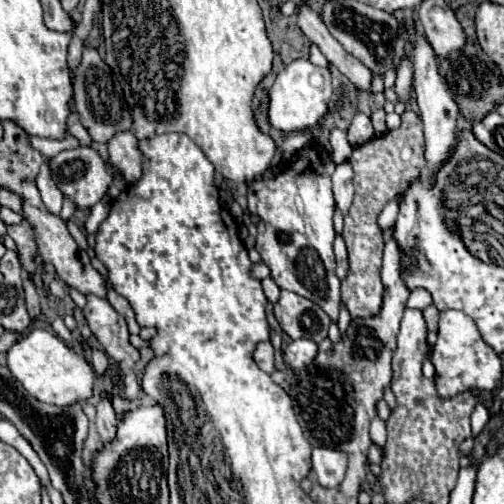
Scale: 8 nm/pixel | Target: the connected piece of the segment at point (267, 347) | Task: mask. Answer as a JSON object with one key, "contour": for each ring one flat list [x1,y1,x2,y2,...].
{"contour":[[258,343,256,347,256,353,254,353,254,359,258,363,258,367,266,373,272,373,274,371,274,347,272,343]]}

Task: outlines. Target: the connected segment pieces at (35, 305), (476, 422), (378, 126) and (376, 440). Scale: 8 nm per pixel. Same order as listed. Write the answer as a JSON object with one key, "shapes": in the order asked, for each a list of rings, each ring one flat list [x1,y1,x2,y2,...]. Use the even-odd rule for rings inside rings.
{"shapes":[[[24,277,24,291,26,291,26,307,28,307,28,313,32,319,36,319,36,315,40,313,40,299,38,299,38,293,36,293,36,287,32,283,30,277]],[[478,403,472,413,472,437,476,437,484,429,486,423,488,423,488,411,482,403]],[[376,109,372,113,372,125,376,129,376,135,384,135,388,129,386,129,386,113,384,109]],[[374,417,372,425,370,425,370,439,374,445,380,447,382,455,384,455,384,443,386,443,386,423,380,417]]]}

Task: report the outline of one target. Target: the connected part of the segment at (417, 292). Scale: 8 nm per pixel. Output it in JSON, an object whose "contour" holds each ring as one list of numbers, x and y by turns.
{"contour":[[414,289,406,307,412,307,412,309,424,309,428,303,432,303,432,297,430,293,426,293,426,289]]}

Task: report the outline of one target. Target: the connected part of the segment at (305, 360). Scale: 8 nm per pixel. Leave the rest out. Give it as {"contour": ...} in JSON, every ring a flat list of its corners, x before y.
{"contour":[[296,339,286,347,284,361,292,369,304,369,306,365,310,365,310,361,314,361,316,353,318,353,318,345,314,341]]}

